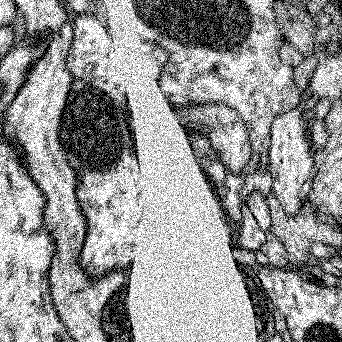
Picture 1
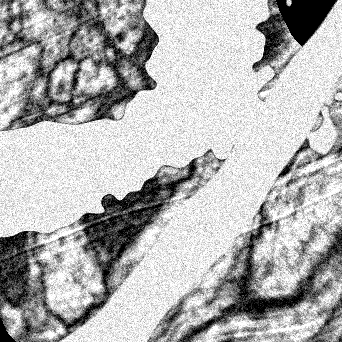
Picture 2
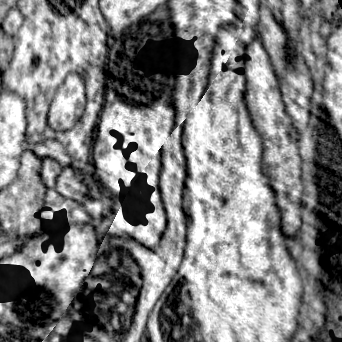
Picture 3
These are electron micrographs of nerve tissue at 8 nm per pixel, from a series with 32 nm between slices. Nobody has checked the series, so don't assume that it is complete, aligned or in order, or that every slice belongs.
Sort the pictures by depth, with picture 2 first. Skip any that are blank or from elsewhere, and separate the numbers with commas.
2, 1, 3

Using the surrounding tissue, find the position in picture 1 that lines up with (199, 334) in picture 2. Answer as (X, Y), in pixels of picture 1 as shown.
(22, 85)

